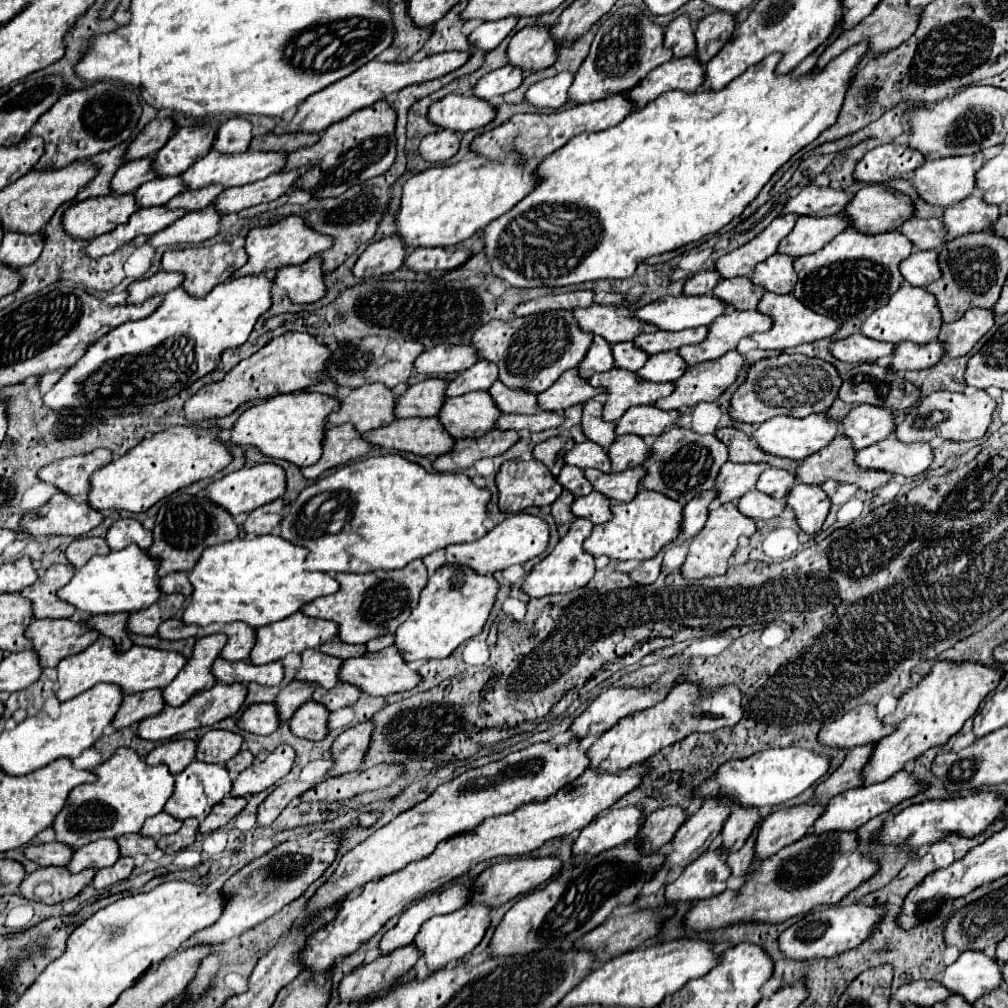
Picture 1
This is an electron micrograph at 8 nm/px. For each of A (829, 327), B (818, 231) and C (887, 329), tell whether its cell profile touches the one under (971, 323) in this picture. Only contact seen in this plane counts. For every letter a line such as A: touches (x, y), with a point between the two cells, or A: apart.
A: apart
B: apart
C: touches (938, 330)

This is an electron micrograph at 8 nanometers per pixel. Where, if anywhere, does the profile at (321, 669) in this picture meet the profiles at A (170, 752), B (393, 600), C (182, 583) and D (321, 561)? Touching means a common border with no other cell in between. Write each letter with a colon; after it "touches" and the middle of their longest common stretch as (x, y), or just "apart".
A: apart
B: apart
C: apart
D: apart

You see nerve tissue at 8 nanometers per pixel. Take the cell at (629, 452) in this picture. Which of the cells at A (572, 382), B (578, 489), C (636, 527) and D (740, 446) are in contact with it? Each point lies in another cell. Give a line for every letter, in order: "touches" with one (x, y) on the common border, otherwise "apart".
A: apart
B: apart
C: apart
D: apart

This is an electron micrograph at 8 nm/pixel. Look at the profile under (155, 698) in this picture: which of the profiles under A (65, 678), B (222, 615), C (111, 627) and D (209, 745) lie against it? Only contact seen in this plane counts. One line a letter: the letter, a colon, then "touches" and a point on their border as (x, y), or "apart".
A: touches (142, 691)
B: apart
C: apart
D: apart

